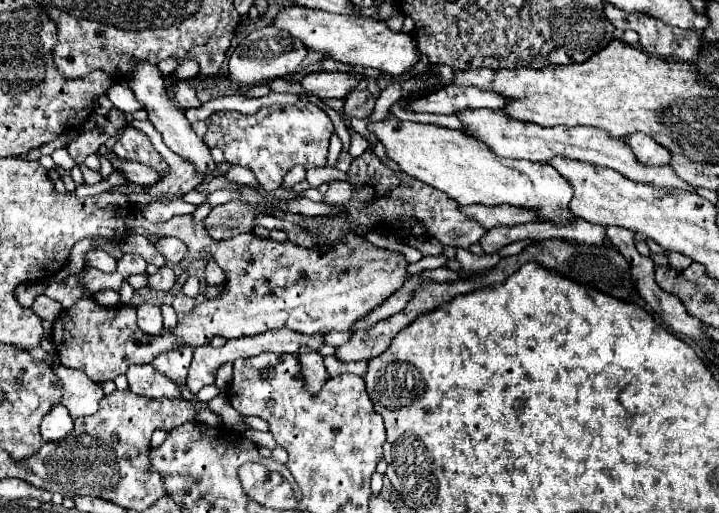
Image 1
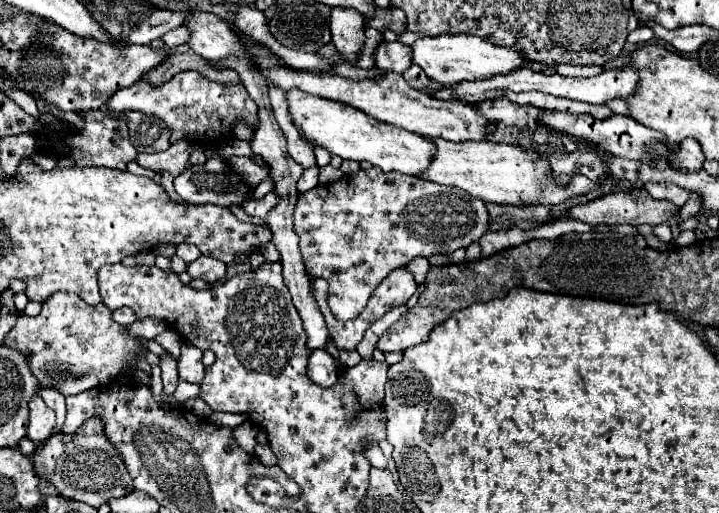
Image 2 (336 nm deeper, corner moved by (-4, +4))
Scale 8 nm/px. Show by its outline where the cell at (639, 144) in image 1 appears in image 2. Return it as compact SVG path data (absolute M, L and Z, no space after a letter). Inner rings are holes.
M685 139L679 147L675 147L675 153L671 155L671 165L677 171L691 173L703 169L703 151L701 145L695 139Z

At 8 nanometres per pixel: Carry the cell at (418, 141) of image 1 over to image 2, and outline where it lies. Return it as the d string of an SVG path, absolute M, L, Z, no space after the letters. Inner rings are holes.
M291 89L285 93L289 115L293 125L297 125L299 133L313 143L315 147L327 149L331 155L339 155L341 159L351 161L367 161L371 165L381 167L383 171L399 171L405 175L419 175L423 173L429 163L431 155L435 153L435 145L421 135L411 135L409 131L401 131L399 127L391 127L385 123L377 123L369 115L355 107L347 107L345 103L331 101L325 97L317 97L299 89Z

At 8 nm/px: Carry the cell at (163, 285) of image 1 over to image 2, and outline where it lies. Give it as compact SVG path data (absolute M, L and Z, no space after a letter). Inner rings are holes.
M201 255L197 261L189 263L187 273L191 277L199 277L199 279L205 279L209 283L217 283L217 281L221 281L225 277L227 265L223 261L219 261L219 259L215 259L215 257L203 257Z

